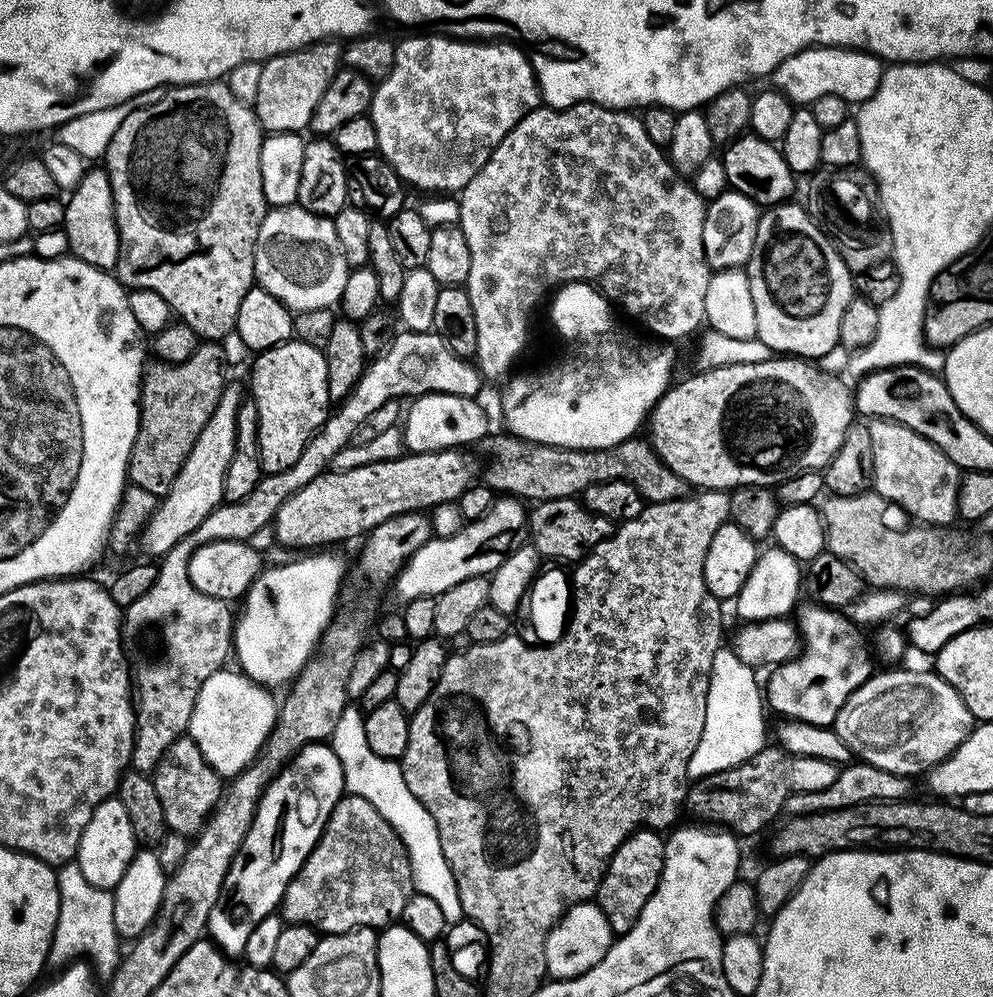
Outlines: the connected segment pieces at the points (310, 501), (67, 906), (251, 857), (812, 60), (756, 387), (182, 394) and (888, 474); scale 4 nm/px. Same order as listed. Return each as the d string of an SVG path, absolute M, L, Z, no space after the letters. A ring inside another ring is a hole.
M443 448L441 452L414 452L402 454L386 462L374 462L366 466L358 466L354 470L333 472L326 470L318 478L314 478L302 490L298 490L276 511L274 527L275 543L285 544L288 548L304 548L300 550L320 550L325 546L336 546L343 540L352 540L355 536L367 537L382 522L394 518L398 514L431 510L439 504L450 504L459 501L460 496L478 480L476 460L471 451L460 448Z
M75 862L63 865L56 872L56 885L60 905L52 945L48 948L47 963L67 966L83 958L90 962L99 975L101 972L101 977L111 976L122 959L122 937L114 926L113 893L98 886L90 886L90 882L86 882L86 874L82 874L80 865Z
M321 742L297 752L280 769L276 779L268 783L264 797L260 799L260 805L256 808L256 819L253 820L252 828L240 847L240 855L236 857L232 869L226 874L226 882L222 882L222 894L218 894L218 902L210 910L210 918L207 920L207 935L223 954L230 958L241 957L255 926L279 909L280 900L286 894L288 881L296 877L296 871L308 857L309 851L319 842L334 806L340 801L341 796L345 795L343 782L344 771L340 759L332 753L327 743Z
M817 46L803 48L798 54L786 58L770 77L771 87L788 97L796 106L811 106L825 94L838 94L850 106L859 106L878 90L884 77L885 65L879 56L862 52L859 48Z
M785 355L783 358L771 358L766 361L750 362L749 364L722 365L721 368L709 368L700 370L697 376L688 376L681 384L673 383L668 391L660 397L659 402L650 413L650 425L652 424L652 436L650 443L652 449L660 455L660 460L674 474L678 474L690 486L700 490L731 490L741 488L747 484L763 484L765 486L777 486L783 480L792 480L811 468L823 470L828 463L838 454L838 446L842 446L842 438L846 438L848 428L854 422L854 392L847 388L836 376L815 368L815 363L804 358Z
M204 342L190 358L177 364L152 362L145 367L140 382L140 425L138 434L132 437L130 458L126 462L126 476L131 483L142 486L142 490L150 490L158 498L167 496L172 488L174 478L178 478L178 470L186 462L192 444L202 434L202 426L214 414L218 406L218 398L224 392L224 352L216 342Z
M872 418L867 421L870 442L874 442L875 491L903 508L913 521L924 526L948 526L957 519L956 503L961 469L941 448L919 436L905 424Z

